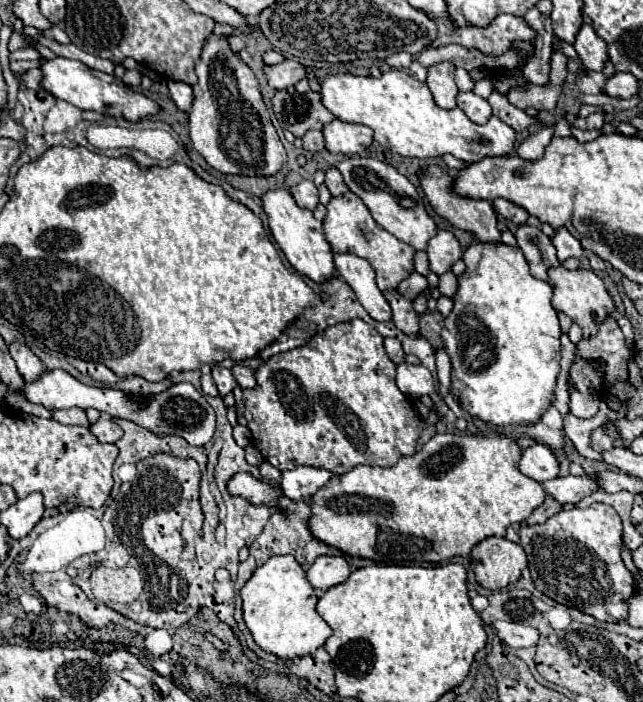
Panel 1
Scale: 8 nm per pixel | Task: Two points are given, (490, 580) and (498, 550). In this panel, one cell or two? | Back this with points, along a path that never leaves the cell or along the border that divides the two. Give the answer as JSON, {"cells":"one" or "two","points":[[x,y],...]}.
{"cells":"one","points":[[498,565]]}

